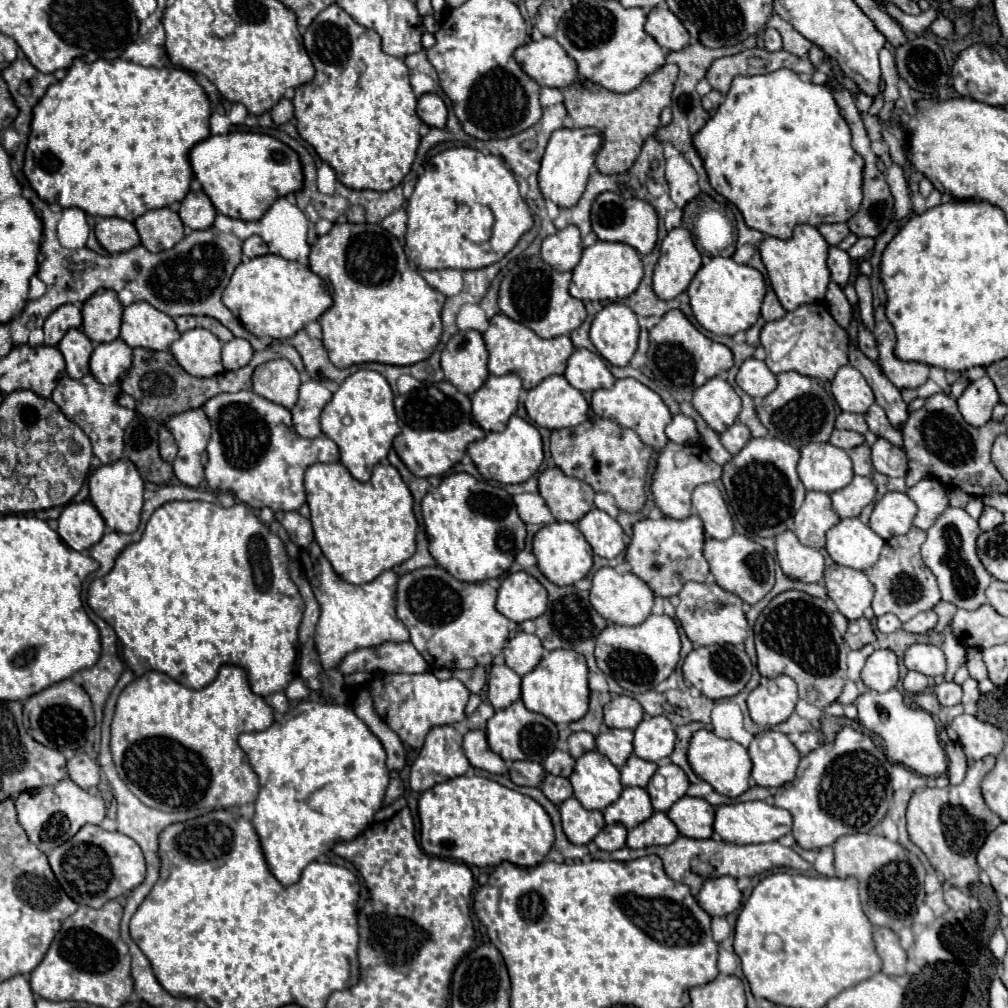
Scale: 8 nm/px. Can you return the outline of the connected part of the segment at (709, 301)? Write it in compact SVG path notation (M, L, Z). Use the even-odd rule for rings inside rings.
M714 256L708 264L704 264L694 280L688 286L690 308L694 318L702 328L712 334L734 336L736 332L748 330L760 316L762 298L766 292L764 276L746 264L736 264L732 258Z

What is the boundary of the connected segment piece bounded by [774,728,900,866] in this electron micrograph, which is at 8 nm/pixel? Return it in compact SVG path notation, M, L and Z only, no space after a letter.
M842 728L836 734L834 742L826 742L820 748L812 750L810 754L802 756L800 764L798 764L798 772L796 778L778 788L774 794L774 804L778 808L784 808L792 814L792 831L774 842L780 842L786 848L794 850L794 844L804 848L804 850L822 850L822 848L832 848L832 866L834 866L834 844L840 836L848 834L866 833L872 836L884 836L890 842L900 844L898 816L890 814L890 809L895 804L893 792L886 792L888 788L888 772L886 772L886 756L880 748L874 746L874 742L870 740L870 736L856 732L852 728Z

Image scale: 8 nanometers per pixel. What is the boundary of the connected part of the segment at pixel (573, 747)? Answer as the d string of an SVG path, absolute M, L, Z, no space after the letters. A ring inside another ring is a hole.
M574 732L568 738L568 750L574 758L580 758L584 752L590 752L594 748L596 748L594 734L590 734L590 732Z

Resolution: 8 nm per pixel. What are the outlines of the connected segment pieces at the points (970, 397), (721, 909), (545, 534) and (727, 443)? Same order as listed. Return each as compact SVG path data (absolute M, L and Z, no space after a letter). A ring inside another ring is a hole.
M984 374L982 378L974 380L966 386L964 394L958 398L958 408L964 420L972 426L982 426L992 418L994 406L1000 402L996 386L992 380Z
M720 876L720 878L708 878L700 892L698 892L698 904L710 914L710 916L726 916L740 908L742 892L736 886L736 880L732 876Z
M552 522L540 528L532 540L532 554L538 560L540 572L558 586L574 584L576 580L584 578L592 568L592 548L572 522Z
M736 422L732 424L724 434L720 434L720 442L722 446L730 452L730 454L736 454L740 452L740 448L750 440L750 430L746 424L742 422Z

